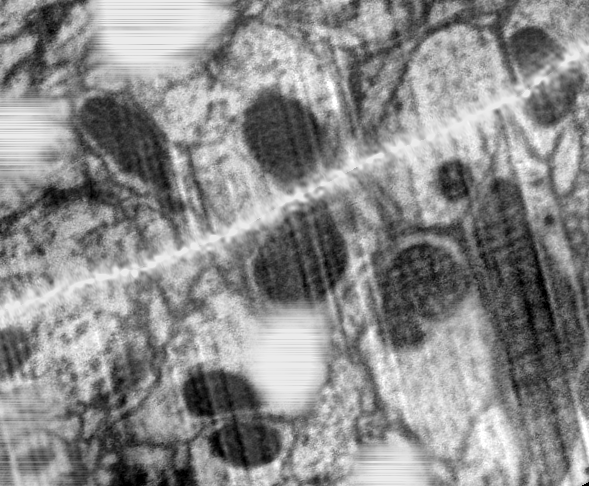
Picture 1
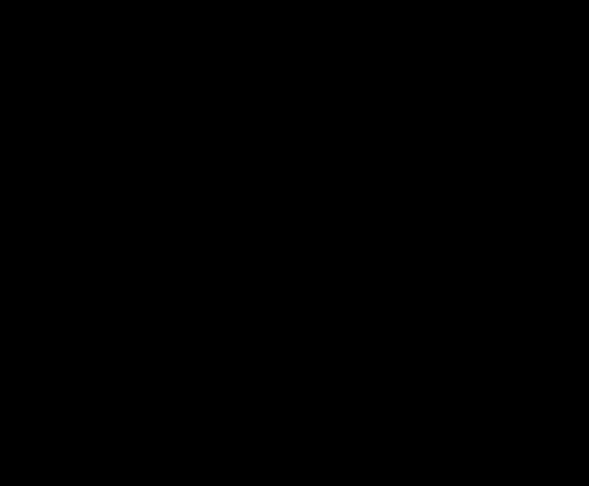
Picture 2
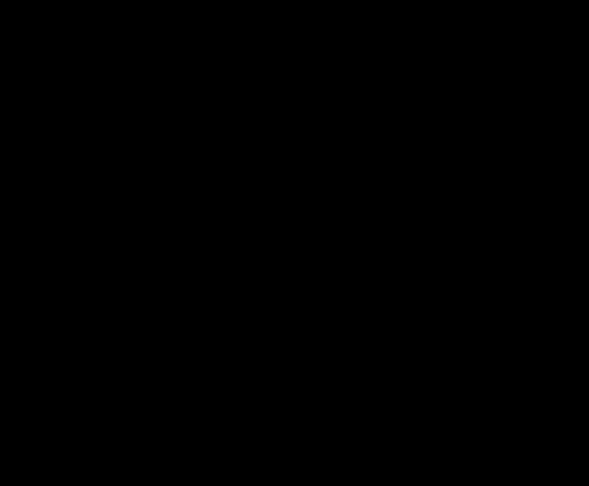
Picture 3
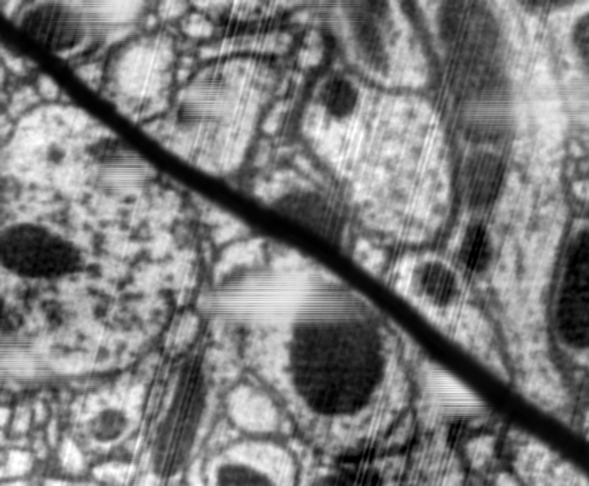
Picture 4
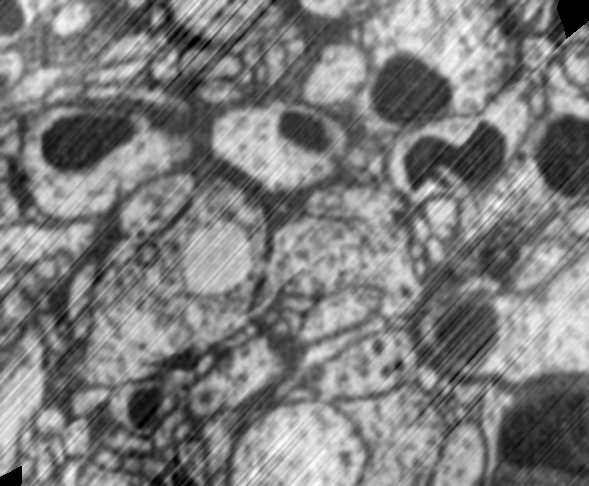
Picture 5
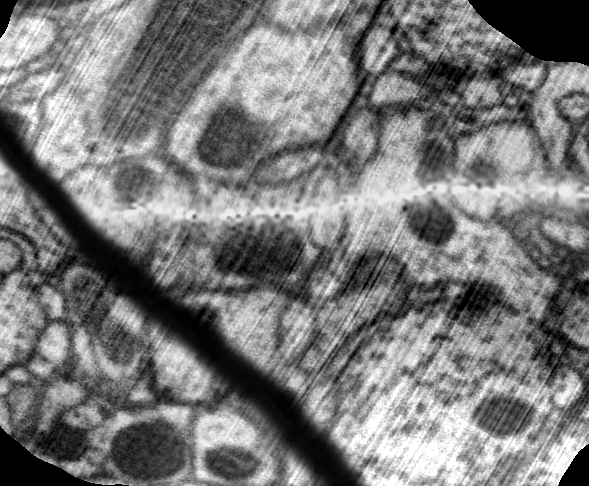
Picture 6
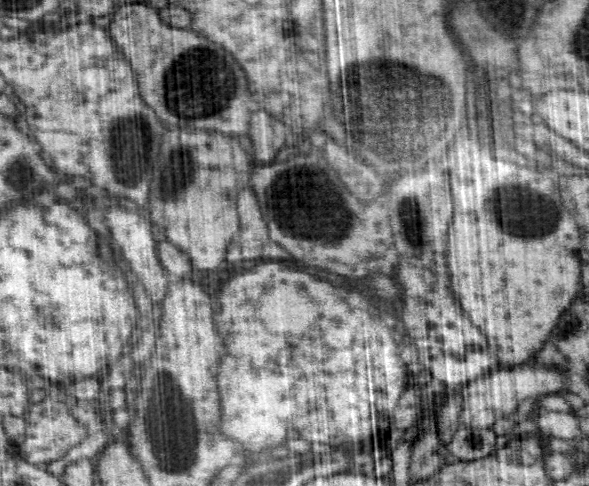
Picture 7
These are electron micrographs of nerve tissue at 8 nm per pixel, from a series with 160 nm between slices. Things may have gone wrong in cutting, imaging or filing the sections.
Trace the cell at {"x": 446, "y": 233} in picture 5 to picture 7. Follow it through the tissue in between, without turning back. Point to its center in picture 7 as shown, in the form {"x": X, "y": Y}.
{"x": 268, "y": 135}

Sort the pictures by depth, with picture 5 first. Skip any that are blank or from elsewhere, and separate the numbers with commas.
5, 7, 1, 6, 4

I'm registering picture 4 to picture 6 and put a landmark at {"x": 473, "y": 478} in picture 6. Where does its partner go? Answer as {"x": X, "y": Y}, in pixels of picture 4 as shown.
{"x": 13, "y": 316}

